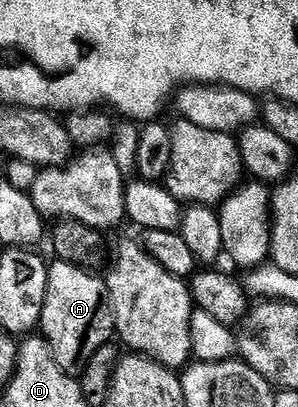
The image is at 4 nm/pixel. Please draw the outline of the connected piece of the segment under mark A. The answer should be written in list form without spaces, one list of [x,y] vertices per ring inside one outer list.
[[[56,261],[53,264],[48,267],[46,301],[39,330],[52,350],[52,360],[66,374],[76,377],[84,370],[90,357],[102,349],[102,345],[113,342],[116,318],[112,316],[107,282],[99,274],[84,271],[69,263]]]

